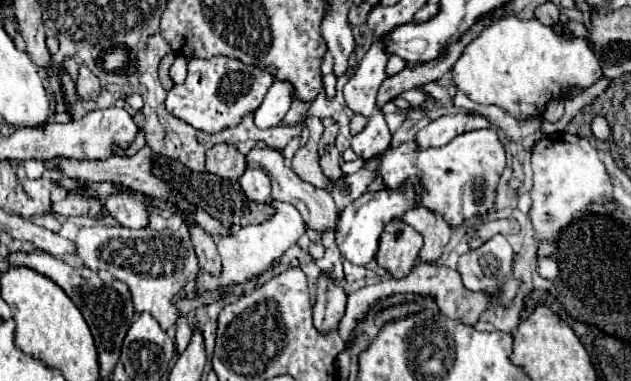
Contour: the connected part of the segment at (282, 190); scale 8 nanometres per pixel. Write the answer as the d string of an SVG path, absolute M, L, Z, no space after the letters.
M254 148L252 152L246 154L248 158L248 168L260 168L264 170L270 180L272 180L272 198L274 200L280 200L280 202L290 202L292 206L296 206L296 210L302 214L304 222L314 228L314 230L324 230L324 228L332 228L336 226L336 220L338 220L338 210L334 206L334 200L332 196L328 194L328 190L320 190L320 188L314 188L312 184L300 180L292 168L286 164L286 160L282 158L282 154L278 150L258 150Z

